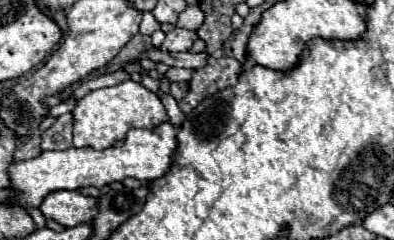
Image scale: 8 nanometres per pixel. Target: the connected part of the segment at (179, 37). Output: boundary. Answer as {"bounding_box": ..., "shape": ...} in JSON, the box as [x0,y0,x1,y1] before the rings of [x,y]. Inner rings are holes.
{"bounding_box":[162,29,198,51],"shape":[[[174,29],[166,35],[162,47],[166,51],[188,51],[192,47],[192,43],[198,39],[196,31],[188,31],[188,29]]]}

